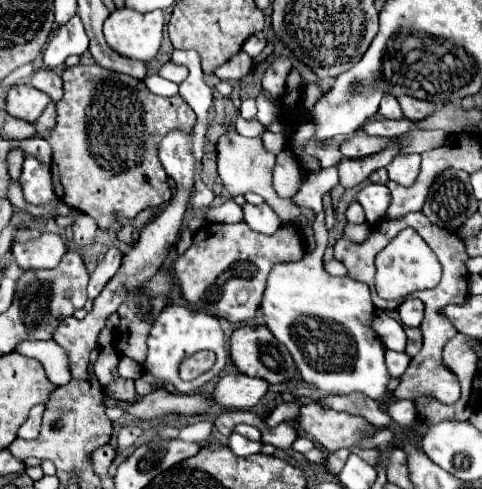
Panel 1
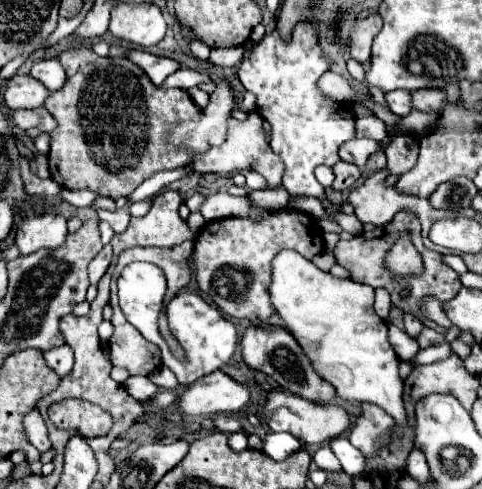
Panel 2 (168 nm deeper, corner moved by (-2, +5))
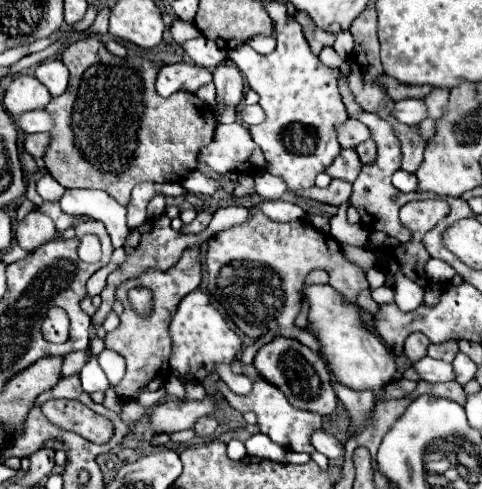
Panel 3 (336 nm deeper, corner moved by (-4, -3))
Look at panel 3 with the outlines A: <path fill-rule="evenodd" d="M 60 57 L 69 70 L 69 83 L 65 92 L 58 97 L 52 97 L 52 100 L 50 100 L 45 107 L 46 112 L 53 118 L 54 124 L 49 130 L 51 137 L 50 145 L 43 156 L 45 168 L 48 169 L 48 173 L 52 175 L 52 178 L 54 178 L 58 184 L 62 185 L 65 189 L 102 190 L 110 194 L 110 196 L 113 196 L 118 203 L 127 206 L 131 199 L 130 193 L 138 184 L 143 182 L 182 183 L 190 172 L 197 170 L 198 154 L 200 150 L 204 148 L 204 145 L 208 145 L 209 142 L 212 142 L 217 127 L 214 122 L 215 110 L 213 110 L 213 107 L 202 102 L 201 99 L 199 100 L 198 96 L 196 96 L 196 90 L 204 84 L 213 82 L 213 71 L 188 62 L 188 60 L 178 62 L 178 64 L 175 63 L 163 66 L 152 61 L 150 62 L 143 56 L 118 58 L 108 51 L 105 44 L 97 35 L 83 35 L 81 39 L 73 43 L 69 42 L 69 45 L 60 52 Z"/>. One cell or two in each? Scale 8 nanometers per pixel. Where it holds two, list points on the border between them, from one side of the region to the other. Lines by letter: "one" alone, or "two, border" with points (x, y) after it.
A: two, border (162, 65), (154, 80), (155, 89), (161, 95), (179, 90), (195, 93)

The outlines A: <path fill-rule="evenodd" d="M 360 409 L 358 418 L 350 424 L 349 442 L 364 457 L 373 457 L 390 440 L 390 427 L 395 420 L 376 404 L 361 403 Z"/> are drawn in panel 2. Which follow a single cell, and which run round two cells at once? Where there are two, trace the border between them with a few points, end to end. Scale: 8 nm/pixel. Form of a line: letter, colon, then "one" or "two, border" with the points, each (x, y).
A: one

